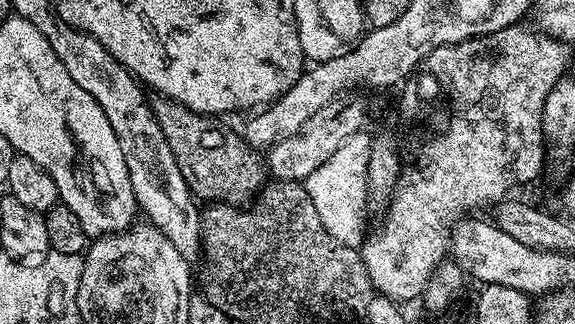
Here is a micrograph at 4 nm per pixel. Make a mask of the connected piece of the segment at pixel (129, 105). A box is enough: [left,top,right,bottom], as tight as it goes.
[41,16,202,262]

